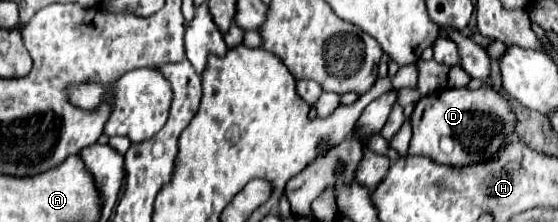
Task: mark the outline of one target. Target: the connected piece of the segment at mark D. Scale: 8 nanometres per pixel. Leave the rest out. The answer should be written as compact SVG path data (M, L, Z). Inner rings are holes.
M481 87L475 91L469 89L443 89L439 95L421 97L411 113L413 139L409 147L409 155L427 155L437 163L445 165L469 165L481 159L491 159L503 147L507 135L515 131L515 115L511 113L507 101L489 87ZM479 117L483 117L483 125L479 125ZM441 137L453 137L455 149L445 155L439 149Z

